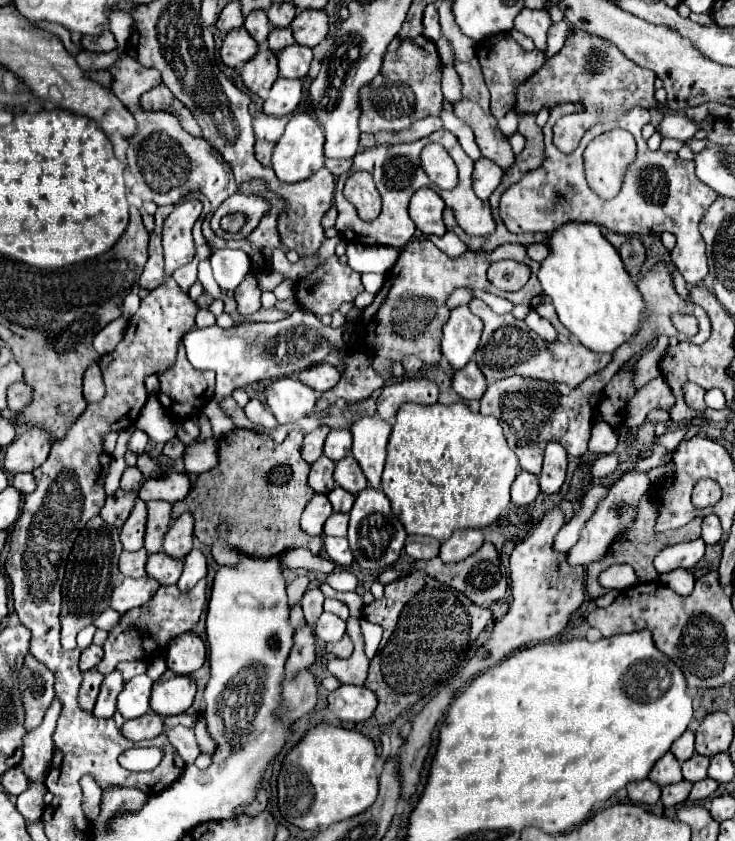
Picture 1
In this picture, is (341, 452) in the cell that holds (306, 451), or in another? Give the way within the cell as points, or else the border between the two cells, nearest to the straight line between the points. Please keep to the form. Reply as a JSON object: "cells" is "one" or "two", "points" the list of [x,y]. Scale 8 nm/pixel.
{"cells":"two","points":[[324,455],[324,443],[327,439],[327,436],[329,435],[329,432],[332,429]]}

